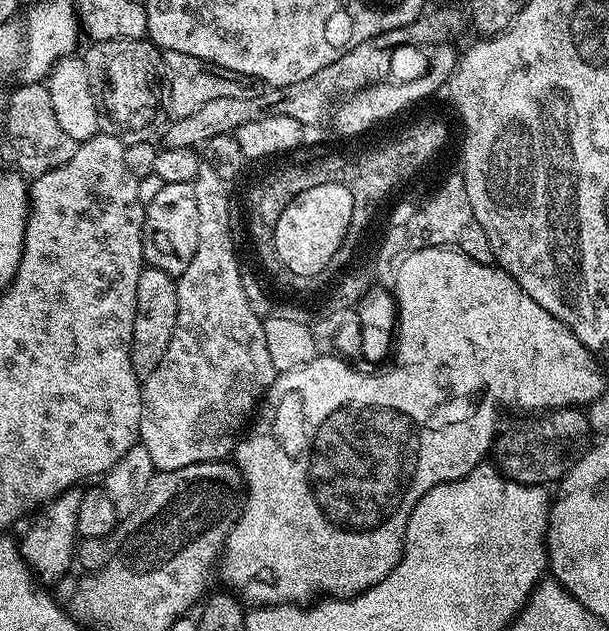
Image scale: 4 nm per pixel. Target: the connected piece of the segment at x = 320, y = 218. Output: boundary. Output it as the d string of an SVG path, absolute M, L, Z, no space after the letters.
M322 185L317 191L301 195L283 209L281 224L275 227L275 246L281 251L281 260L288 263L292 271L317 271L333 247L341 243L341 231L349 223L349 195L336 185Z

